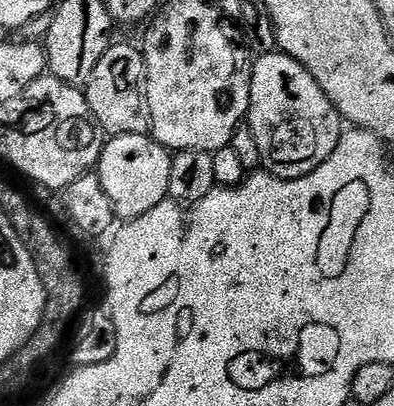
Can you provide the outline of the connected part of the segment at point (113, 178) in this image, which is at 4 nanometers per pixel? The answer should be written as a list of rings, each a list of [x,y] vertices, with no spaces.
[[[150,134],[117,135],[104,142],[97,174],[109,201],[113,201],[113,209],[120,220],[136,219],[149,213],[149,209],[168,202],[172,158],[172,152]]]

